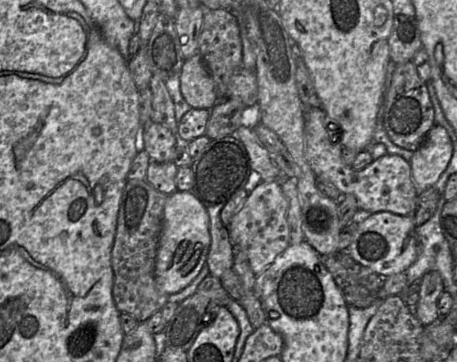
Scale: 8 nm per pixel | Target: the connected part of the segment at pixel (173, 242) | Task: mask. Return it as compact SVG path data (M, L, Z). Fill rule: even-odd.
M176 190L168 195L163 212L162 230L155 262L155 282L160 291L171 295L180 292L199 274L210 248L209 216L204 205L190 191Z

